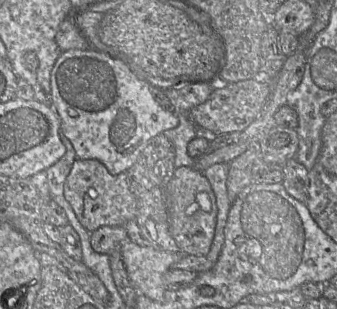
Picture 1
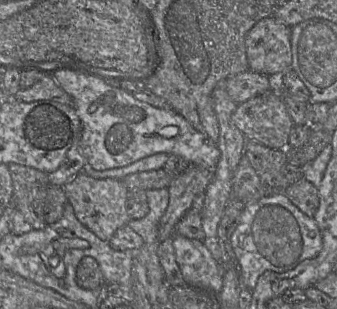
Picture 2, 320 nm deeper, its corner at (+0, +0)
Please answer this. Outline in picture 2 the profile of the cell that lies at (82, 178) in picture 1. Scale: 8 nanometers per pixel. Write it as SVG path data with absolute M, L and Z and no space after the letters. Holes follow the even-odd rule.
M81 172L64 185L64 191L78 220L103 241L109 242L114 233L123 226L128 225L131 219L127 211L127 200L130 196L130 190L122 179L97 179Z

